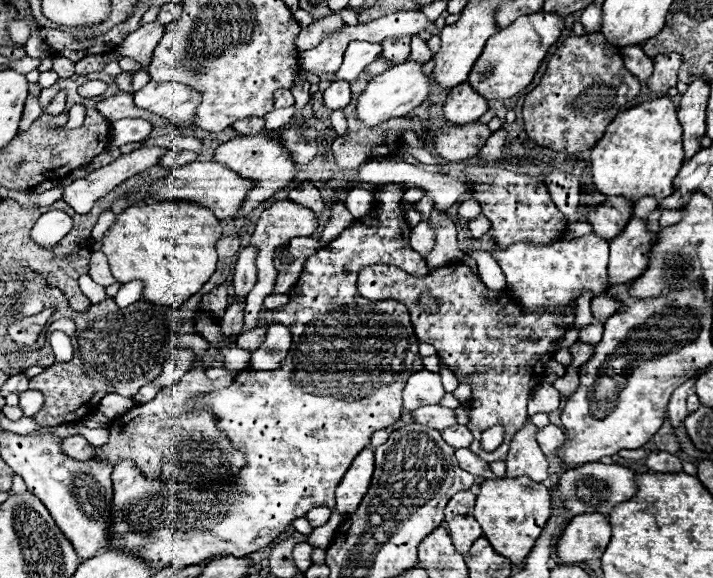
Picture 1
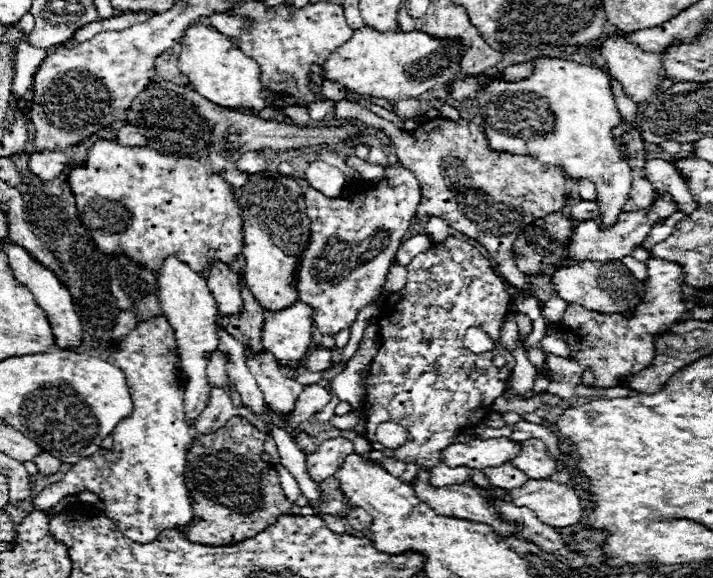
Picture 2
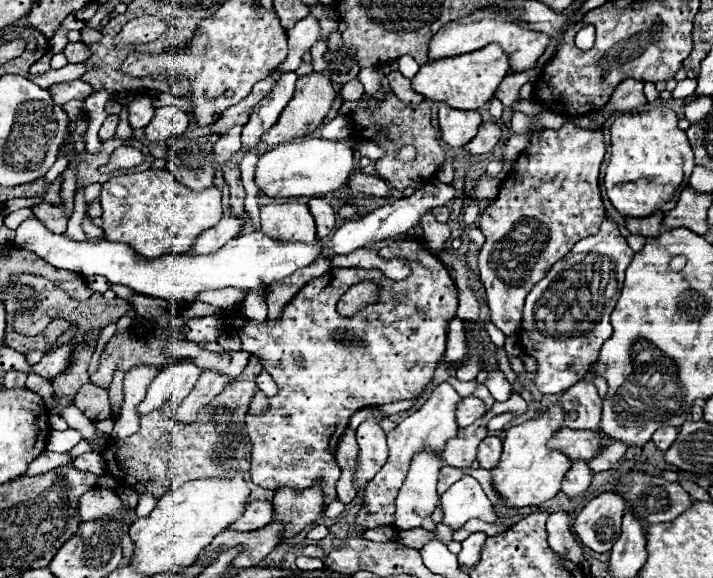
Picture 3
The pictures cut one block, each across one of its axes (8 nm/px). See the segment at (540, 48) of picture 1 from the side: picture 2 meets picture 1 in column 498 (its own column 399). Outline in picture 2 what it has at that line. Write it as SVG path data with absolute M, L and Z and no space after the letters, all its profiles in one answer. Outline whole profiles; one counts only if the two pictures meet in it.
M364 26L360 30L354 30L354 36L338 48L336 52L330 54L322 68L322 78L324 80L336 80L346 86L356 96L368 98L368 96L378 96L386 100L402 100L402 98L418 98L420 94L428 92L436 84L446 84L454 80L460 74L460 60L462 60L464 46L460 40L438 40L434 36L428 36L426 32L378 32L370 26Z

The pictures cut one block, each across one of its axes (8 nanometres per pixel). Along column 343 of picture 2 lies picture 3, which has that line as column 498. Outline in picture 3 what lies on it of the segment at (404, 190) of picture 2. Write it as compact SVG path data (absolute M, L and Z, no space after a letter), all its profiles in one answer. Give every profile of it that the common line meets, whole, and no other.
M566 118L564 124L562 124L562 128L558 128L558 130L542 130L542 132L534 134L532 142L530 142L528 148L518 156L518 160L516 160L512 172L510 172L508 178L504 180L504 184L502 184L502 188L500 188L500 194L498 194L498 198L494 200L494 204L490 204L490 206L480 214L480 218L478 218L478 224L480 224L480 226L478 226L478 228L482 230L482 234L484 234L484 238L486 238L484 246L480 248L480 254L478 254L480 280L482 280L482 284L484 284L484 288L486 288L486 294L488 294L488 306L490 306L492 324L494 324L498 330L502 330L506 336L512 336L512 334L520 328L520 324L522 324L522 308L524 308L524 300L526 300L530 288L536 286L536 284L540 282L540 278L546 276L548 268L552 268L552 264L554 264L556 260L562 260L562 256L566 256L566 254L570 252L570 248L572 248L578 240L596 234L598 228L600 228L600 224L602 224L602 220L606 218L606 208L604 208L604 202L602 202L602 196L600 196L600 188L598 188L598 174L600 174L600 166L602 166L602 160L604 160L604 154L606 154L606 146L604 146L604 134L602 134L600 130L586 130L586 128L580 128L580 126L574 124L572 118Z

